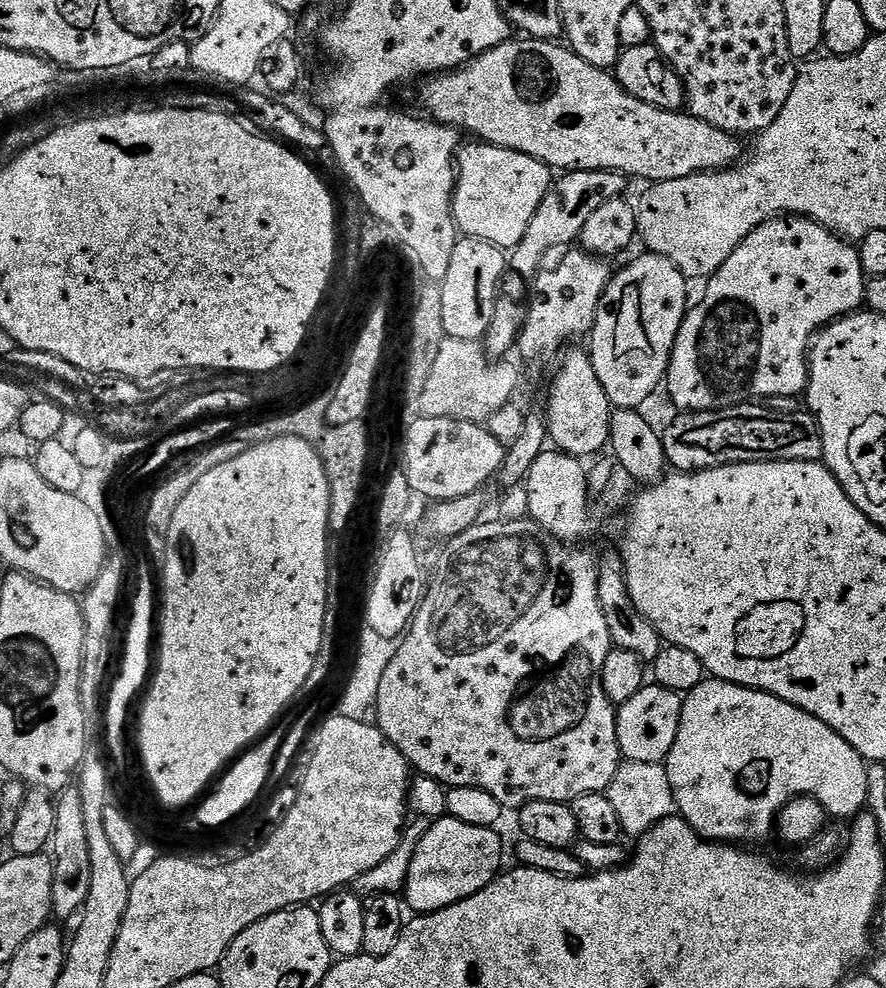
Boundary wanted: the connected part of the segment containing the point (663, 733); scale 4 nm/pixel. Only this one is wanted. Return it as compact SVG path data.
M655 682L645 683L644 688L630 698L630 702L619 705L616 714L621 757L634 762L664 764L670 754L670 746L674 746L674 738L678 738L678 722L683 705L681 693L666 690Z

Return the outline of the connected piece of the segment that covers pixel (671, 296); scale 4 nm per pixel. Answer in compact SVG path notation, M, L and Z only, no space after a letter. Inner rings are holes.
M655 254L643 255L630 261L621 272L617 271L613 275L600 300L596 321L590 333L590 355L594 374L598 374L598 382L602 382L602 390L606 390L606 398L610 398L613 409L639 409L644 406L640 404L646 403L655 394L656 387L665 383L676 335L690 307L690 284L678 270L678 266Z

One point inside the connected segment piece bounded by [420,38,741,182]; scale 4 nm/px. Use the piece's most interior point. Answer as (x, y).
(536, 96)

